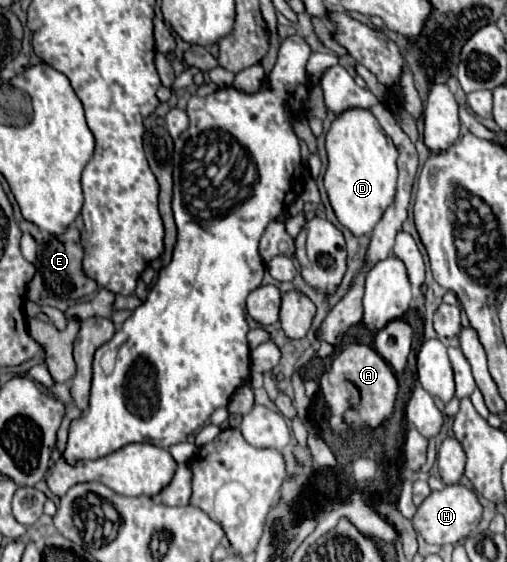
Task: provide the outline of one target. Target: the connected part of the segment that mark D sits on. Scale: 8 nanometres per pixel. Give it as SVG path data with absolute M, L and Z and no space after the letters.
M349 108L331 122L325 138L327 146L327 172L325 190L335 210L337 220L355 236L367 234L381 220L385 208L393 202L397 182L397 148L383 132L371 110Z

